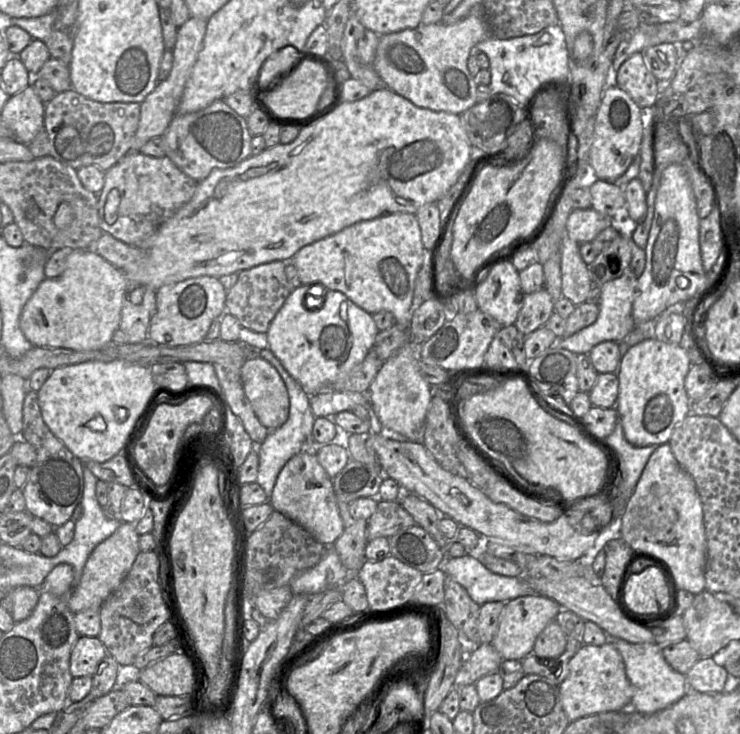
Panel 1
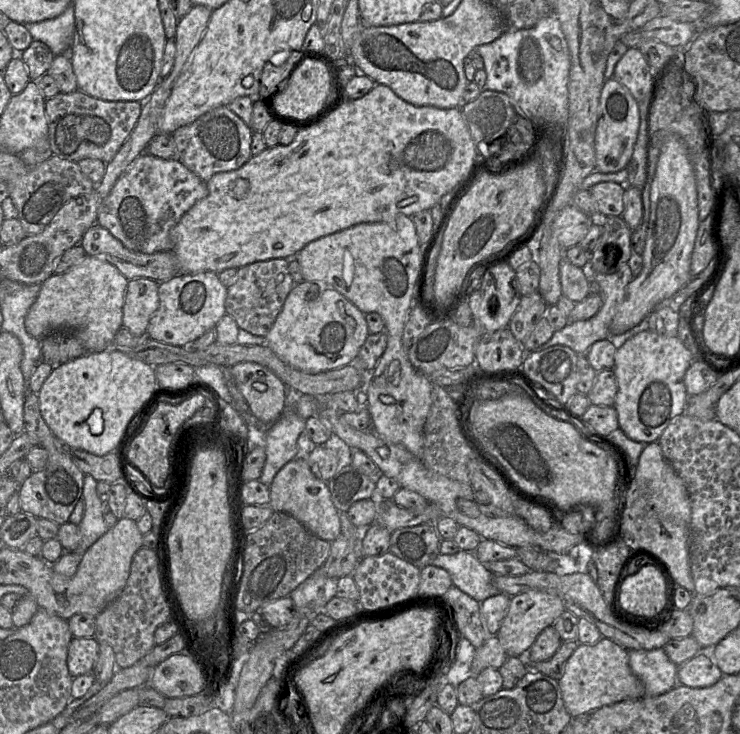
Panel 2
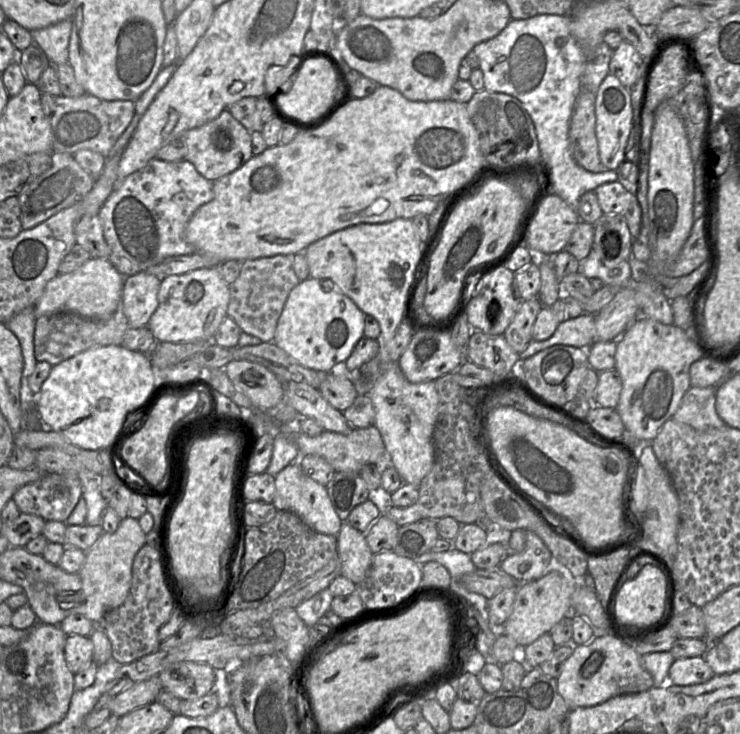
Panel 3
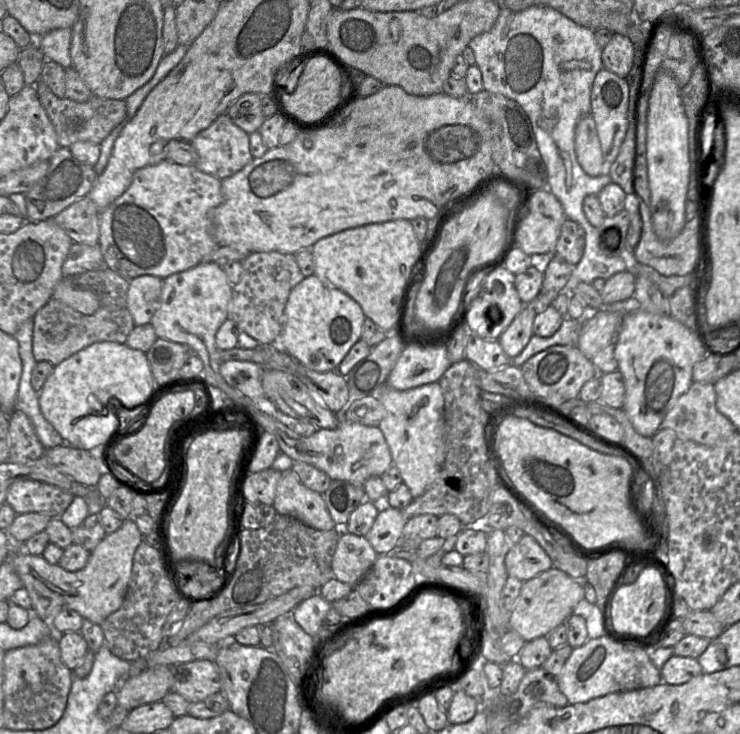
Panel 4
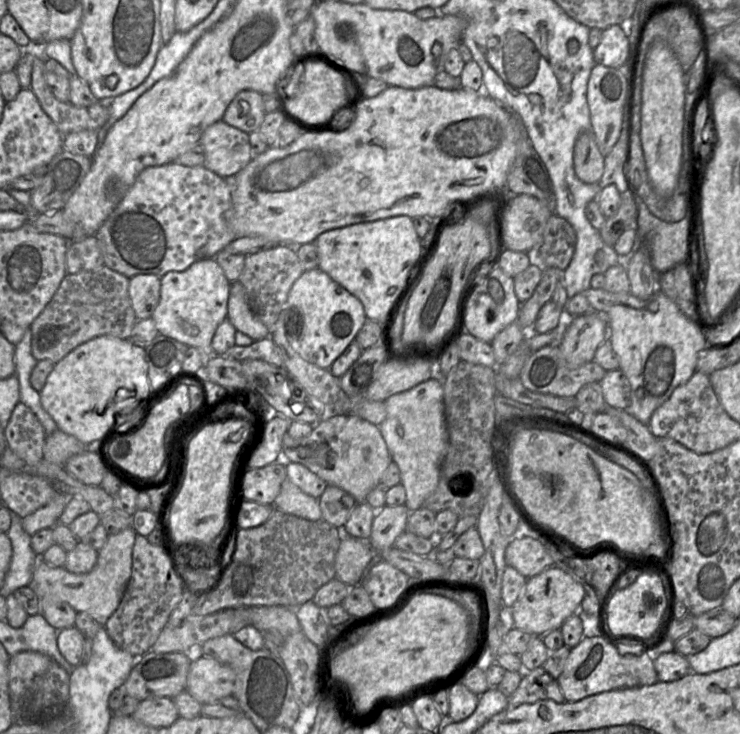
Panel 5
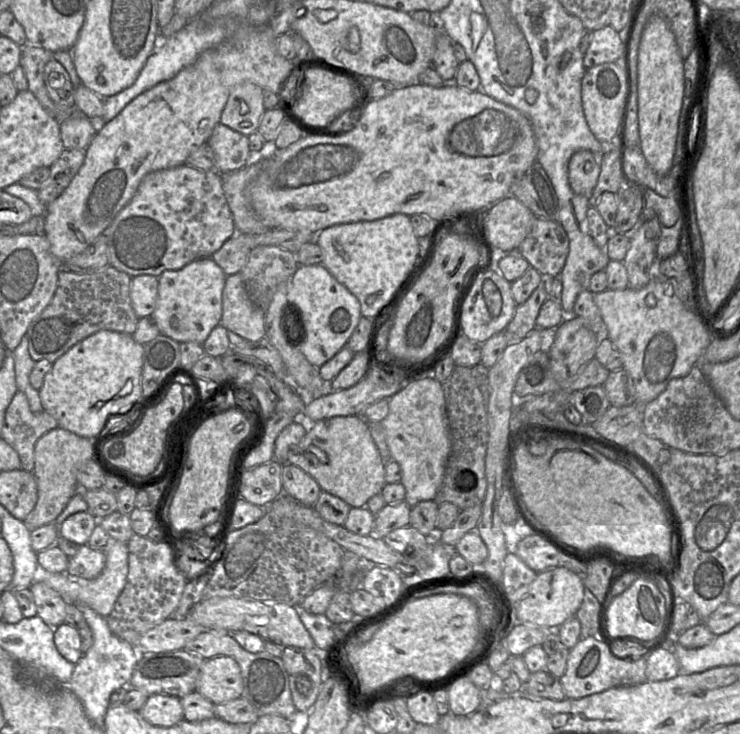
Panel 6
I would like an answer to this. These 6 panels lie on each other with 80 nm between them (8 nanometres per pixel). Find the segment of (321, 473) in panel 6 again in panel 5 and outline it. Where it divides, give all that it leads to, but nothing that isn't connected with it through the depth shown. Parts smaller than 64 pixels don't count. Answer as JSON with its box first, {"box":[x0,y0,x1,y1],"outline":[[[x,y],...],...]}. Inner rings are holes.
{"box":[282,415,392,503],"outline":[[[334,415],[310,425],[313,426],[312,432],[305,437],[292,438],[286,432],[282,437],[282,452],[291,463],[302,464],[328,485],[349,493],[357,503],[364,502],[367,495],[381,485],[381,478],[392,461],[378,426],[355,415]]]}

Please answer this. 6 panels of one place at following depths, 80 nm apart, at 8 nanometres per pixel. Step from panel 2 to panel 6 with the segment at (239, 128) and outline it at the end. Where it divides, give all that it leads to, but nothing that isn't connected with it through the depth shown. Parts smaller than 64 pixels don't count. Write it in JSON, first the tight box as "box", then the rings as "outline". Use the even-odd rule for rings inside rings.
{"box":[207,123,253,173],"outline":[[[221,123],[214,127],[207,144],[214,152],[214,170],[219,173],[241,169],[253,159],[248,136]]]}

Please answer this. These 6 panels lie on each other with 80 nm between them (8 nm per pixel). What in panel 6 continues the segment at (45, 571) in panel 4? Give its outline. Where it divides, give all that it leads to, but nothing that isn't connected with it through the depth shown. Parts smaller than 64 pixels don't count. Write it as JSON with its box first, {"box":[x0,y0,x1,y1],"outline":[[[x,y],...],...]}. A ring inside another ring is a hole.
{"box":[37,540,128,617],"outline":[[[111,540],[104,550],[106,564],[102,572],[94,579],[84,579],[66,573],[40,572],[37,579],[44,581],[57,591],[66,601],[73,604],[85,604],[103,617],[108,617],[114,604],[124,589],[128,575],[128,547],[126,543]]]}

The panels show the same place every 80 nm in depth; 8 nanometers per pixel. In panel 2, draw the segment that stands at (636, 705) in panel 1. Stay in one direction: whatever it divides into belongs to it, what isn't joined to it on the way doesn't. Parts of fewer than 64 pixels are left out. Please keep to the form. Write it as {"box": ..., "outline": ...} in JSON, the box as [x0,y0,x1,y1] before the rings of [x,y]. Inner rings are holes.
{"box":[628,648,678,697],"outline":[[[663,648],[628,652],[630,668],[643,683],[645,697],[664,694],[677,686],[678,666]]]}

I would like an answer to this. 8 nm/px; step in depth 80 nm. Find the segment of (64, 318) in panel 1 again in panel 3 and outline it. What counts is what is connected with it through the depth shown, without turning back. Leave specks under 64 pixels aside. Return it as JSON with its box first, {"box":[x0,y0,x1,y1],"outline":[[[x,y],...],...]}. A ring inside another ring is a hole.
{"box":[34,258,124,321],"outline":[[[90,258],[73,272],[58,274],[47,283],[34,307],[35,317],[74,313],[96,321],[107,321],[119,306],[124,279],[109,260]]]}

